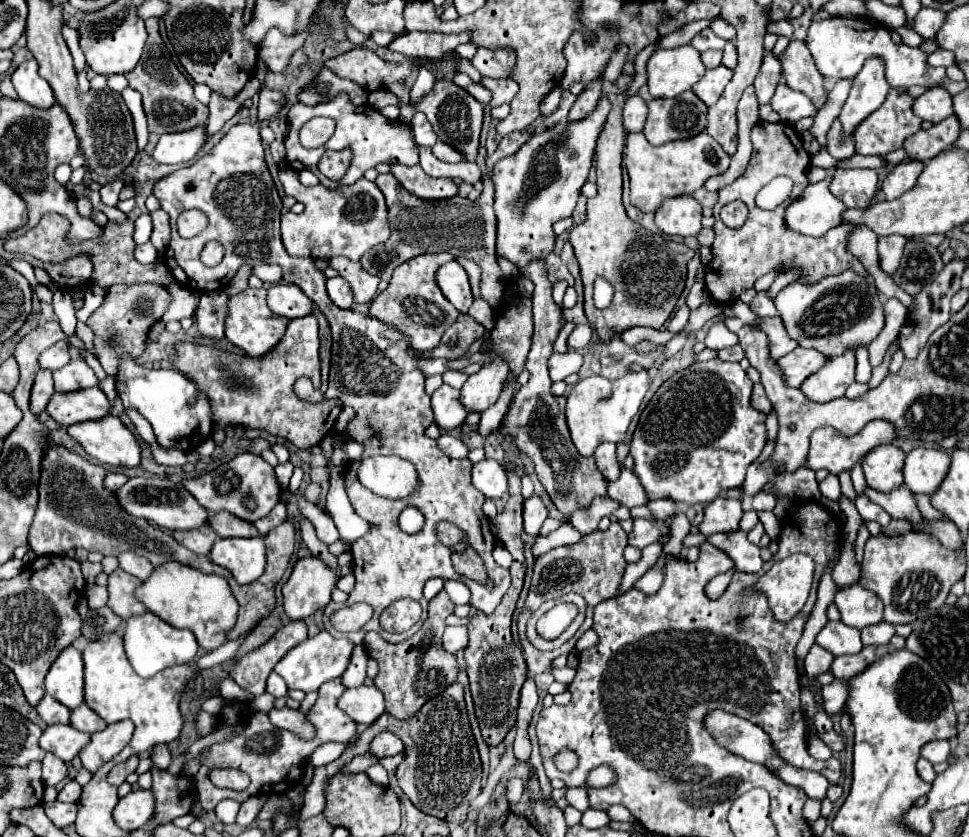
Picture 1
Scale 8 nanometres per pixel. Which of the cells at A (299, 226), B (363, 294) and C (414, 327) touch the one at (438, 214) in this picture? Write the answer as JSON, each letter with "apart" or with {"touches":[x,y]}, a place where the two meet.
{"A":{"touches":[388,216]},"B":{"touches":[368,271]},"C":{"touches":[421,254]}}

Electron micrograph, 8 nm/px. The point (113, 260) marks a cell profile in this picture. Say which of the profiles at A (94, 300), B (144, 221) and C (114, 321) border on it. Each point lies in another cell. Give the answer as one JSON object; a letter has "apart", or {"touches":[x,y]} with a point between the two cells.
{"A":{"touches":[99,285]},"B":{"touches":[133,233]},"C":{"touches":[139,282]}}

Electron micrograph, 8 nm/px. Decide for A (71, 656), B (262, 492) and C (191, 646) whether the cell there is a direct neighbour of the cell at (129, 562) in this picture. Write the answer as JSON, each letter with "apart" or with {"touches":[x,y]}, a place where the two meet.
{"A":"apart","B":"apart","C":"apart"}

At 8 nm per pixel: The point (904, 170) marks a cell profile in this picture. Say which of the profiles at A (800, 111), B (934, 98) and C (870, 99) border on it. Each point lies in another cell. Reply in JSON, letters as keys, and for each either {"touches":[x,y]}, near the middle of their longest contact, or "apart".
{"A":"apart","B":"apart","C":"apart"}

